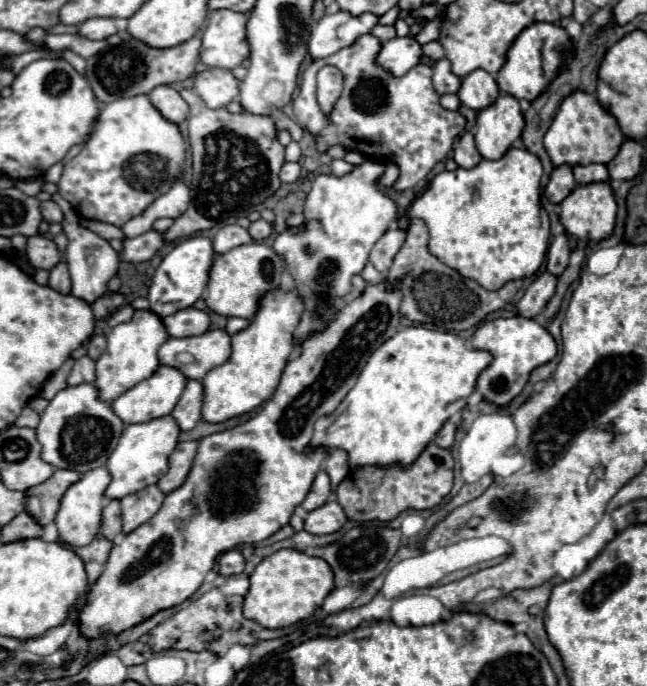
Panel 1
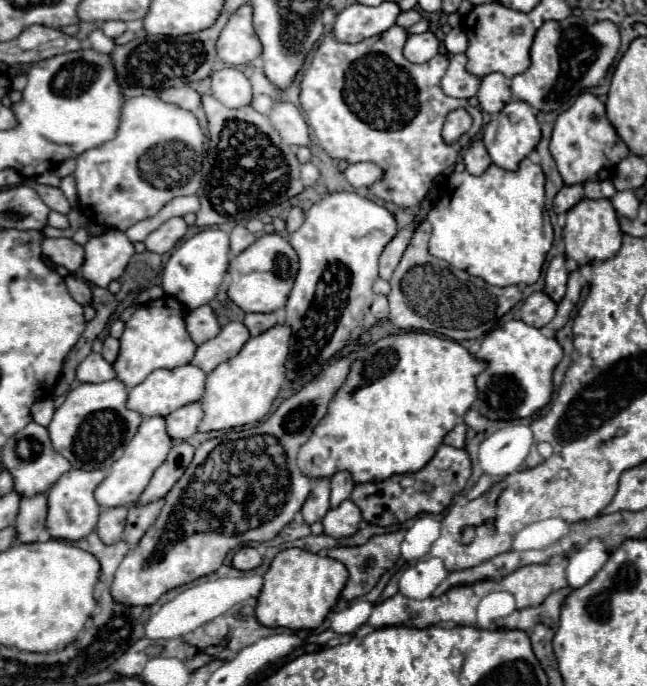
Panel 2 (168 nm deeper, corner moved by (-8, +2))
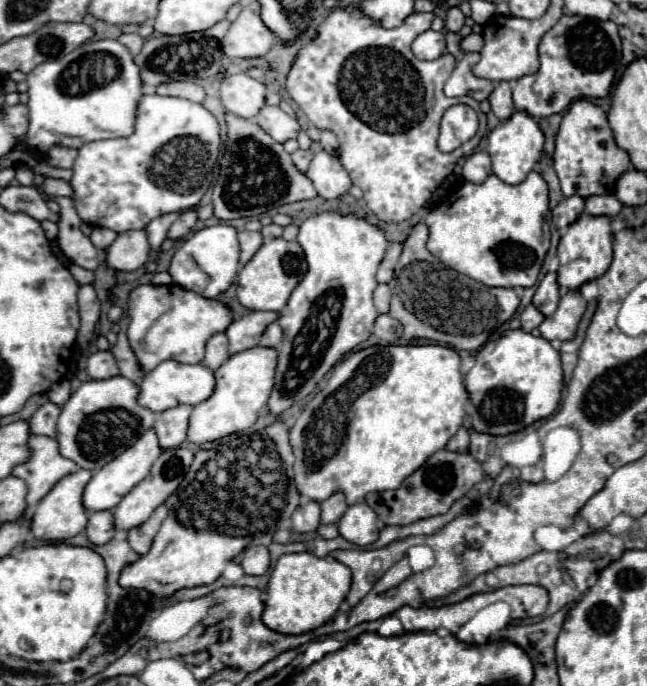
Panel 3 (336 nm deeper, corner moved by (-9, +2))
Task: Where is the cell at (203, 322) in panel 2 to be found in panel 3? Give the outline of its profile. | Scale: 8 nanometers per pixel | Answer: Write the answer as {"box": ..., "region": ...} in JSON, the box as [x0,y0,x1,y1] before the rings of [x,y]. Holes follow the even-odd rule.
{"box":[205,332,229,368],"region":[[[223,332],[219,334],[213,334],[209,340],[207,340],[207,346],[205,346],[205,364],[209,368],[219,368],[225,360],[229,358],[227,354],[227,336]]]}

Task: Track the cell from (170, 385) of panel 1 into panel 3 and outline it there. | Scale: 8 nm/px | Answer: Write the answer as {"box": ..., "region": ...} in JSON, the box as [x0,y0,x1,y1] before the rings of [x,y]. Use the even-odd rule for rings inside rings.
{"box":[137,360,215,412],"region":[[[175,360],[161,362],[153,372],[147,372],[139,384],[137,402],[151,412],[163,412],[165,408],[173,408],[177,404],[199,404],[213,394],[215,378],[213,372],[201,364],[177,364]]]}

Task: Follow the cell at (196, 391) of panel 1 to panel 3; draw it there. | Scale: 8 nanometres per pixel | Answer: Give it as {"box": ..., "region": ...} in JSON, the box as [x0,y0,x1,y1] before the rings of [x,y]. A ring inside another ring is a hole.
{"box":[155,404,191,448],"region":[[[179,404],[157,414],[155,432],[159,436],[161,448],[179,448],[187,440],[187,426],[191,416],[191,406]]]}

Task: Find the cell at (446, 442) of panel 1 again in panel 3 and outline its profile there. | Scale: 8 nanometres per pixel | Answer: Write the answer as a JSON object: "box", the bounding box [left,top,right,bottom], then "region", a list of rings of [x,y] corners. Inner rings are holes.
{"box":[447,428,469,452],"region":[[[461,428],[449,442],[447,442],[447,448],[451,452],[465,452],[469,448],[469,432],[465,428]]]}

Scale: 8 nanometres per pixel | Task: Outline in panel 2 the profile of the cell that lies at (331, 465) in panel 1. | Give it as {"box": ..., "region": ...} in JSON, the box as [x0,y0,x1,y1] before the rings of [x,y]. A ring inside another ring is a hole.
{"box":[330,472,354,508],"region":[[[338,472],[336,476],[332,476],[332,480],[330,480],[330,490],[332,490],[330,506],[336,508],[344,500],[348,500],[352,494],[352,488],[354,488],[354,482],[348,472]]]}

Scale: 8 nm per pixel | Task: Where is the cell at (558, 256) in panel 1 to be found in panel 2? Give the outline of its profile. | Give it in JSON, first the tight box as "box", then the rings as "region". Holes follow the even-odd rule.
{"box":[544,256,568,304],"region":[[[556,256],[552,258],[548,270],[546,270],[546,286],[544,292],[552,296],[552,300],[558,304],[566,292],[566,280],[568,280],[568,270],[566,270],[566,258]]]}

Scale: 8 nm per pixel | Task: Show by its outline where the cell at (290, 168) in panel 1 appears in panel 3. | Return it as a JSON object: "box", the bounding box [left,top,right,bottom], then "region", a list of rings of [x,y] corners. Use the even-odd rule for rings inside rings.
{"box":[305,152,351,200],"region":[[[317,152],[305,174],[313,182],[317,194],[329,200],[347,194],[351,188],[347,170],[339,162],[339,158],[333,158],[327,152]]]}

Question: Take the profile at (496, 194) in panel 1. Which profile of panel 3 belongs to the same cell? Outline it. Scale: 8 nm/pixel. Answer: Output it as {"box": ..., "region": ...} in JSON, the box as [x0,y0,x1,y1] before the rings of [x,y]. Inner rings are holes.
{"box":[427,170,550,288],"region":[[[535,170],[517,184],[509,186],[491,174],[485,182],[473,184],[465,182],[455,196],[451,198],[449,206],[437,206],[427,214],[429,226],[429,240],[427,248],[433,256],[445,262],[449,268],[485,284],[485,286],[503,286],[503,288],[517,288],[517,286],[533,286],[537,282],[543,258],[550,248],[550,227],[545,220],[549,210],[547,204],[547,184],[541,174]]]}

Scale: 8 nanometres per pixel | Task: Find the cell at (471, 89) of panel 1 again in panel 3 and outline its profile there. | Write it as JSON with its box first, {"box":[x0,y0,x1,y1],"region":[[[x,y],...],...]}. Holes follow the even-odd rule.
{"box":[489,80,515,120],"region":[[[505,80],[497,82],[497,86],[489,94],[489,104],[491,104],[491,112],[499,120],[507,120],[515,112],[515,104],[513,104],[513,98],[511,98],[509,82],[505,82]]]}

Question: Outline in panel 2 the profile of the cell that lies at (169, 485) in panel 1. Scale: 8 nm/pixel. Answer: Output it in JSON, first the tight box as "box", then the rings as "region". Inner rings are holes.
{"box":[136,442,194,504],"region":[[[188,442],[174,444],[166,460],[154,472],[146,490],[140,494],[136,504],[150,504],[154,500],[164,498],[170,492],[170,488],[178,482],[178,478],[184,474],[184,470],[190,466],[192,456],[194,456],[194,446],[190,446]]]}

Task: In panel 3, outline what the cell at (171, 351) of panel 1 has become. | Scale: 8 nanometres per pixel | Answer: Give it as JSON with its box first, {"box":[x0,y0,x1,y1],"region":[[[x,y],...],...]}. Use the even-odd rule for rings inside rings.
{"box":[227,312,277,354],"region":[[[249,312],[247,316],[235,320],[227,328],[227,338],[229,338],[229,354],[243,352],[247,348],[257,346],[261,332],[277,320],[275,312]]]}

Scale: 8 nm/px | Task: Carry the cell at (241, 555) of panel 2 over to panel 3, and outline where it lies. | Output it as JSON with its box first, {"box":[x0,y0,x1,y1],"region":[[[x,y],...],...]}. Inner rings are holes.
{"box":[241,544,269,576],"region":[[[251,544],[241,556],[241,568],[249,576],[261,576],[269,568],[269,550],[261,544]]]}

